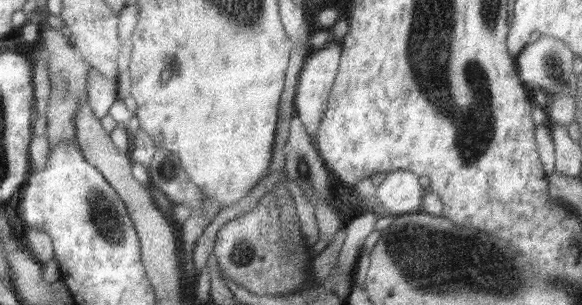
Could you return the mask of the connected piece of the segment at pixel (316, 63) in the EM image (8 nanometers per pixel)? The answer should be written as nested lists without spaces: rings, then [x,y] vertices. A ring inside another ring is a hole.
[[[330,41],[325,47],[310,52],[309,57],[304,63],[304,68],[302,68],[302,72],[300,72],[294,100],[295,110],[306,132],[310,135],[310,142],[314,142],[314,144],[316,144],[316,136],[318,136],[320,119],[322,119],[322,115],[324,115],[328,108],[328,97],[330,97],[330,91],[334,86],[334,81],[339,71],[341,52],[341,43]]]

